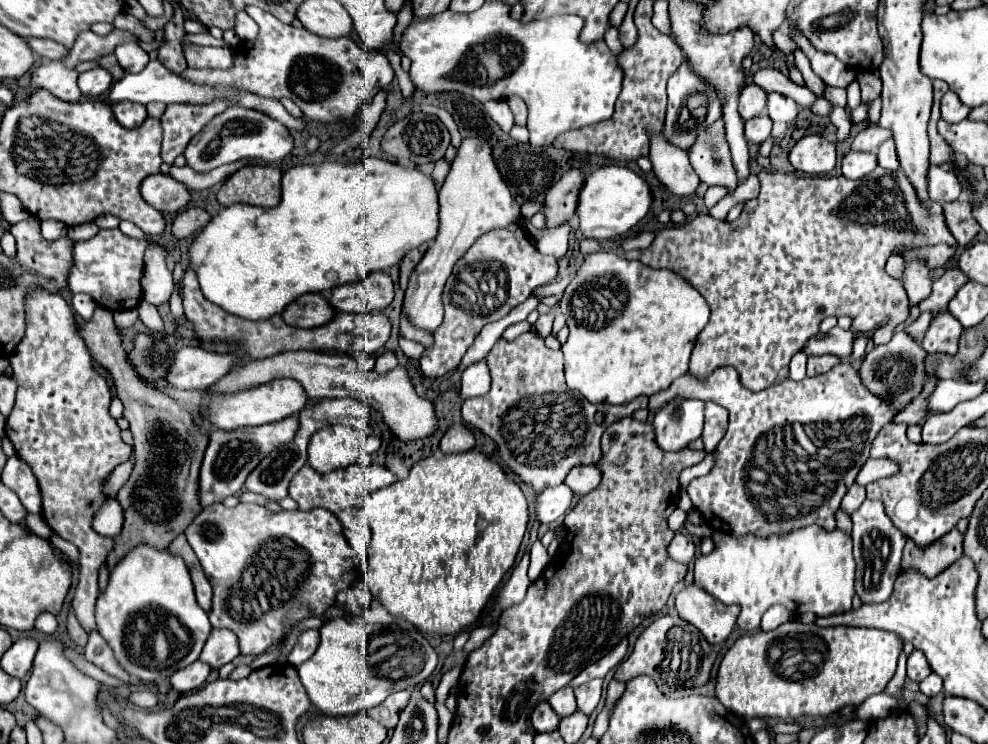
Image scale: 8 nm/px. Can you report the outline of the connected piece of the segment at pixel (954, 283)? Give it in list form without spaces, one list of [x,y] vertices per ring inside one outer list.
[[[951,268],[947,270],[939,280],[933,282],[933,292],[929,298],[925,298],[919,303],[921,310],[933,310],[933,314],[947,310],[947,302],[955,296],[955,292],[967,282],[969,278],[959,270],[959,268]]]

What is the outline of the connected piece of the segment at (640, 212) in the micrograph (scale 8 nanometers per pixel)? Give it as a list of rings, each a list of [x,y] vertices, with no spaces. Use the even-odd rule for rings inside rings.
[[[625,166],[597,168],[589,176],[585,176],[579,192],[577,200],[579,230],[585,238],[595,238],[595,240],[619,238],[649,212],[649,206],[651,206],[649,186],[633,170]]]

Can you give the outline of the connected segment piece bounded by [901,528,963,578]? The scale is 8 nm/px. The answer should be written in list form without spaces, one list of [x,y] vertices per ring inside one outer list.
[[[955,528],[941,540],[933,542],[927,548],[917,548],[911,540],[907,540],[901,560],[901,570],[917,570],[925,574],[927,578],[937,576],[943,572],[949,564],[959,560],[963,556],[963,534]]]

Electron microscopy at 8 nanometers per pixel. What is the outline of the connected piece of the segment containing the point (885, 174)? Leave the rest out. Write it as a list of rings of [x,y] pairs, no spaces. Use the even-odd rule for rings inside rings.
[[[877,166],[871,174],[867,174],[861,180],[847,180],[845,176],[811,178],[811,176],[765,172],[765,170],[759,172],[757,176],[761,180],[761,192],[759,192],[757,198],[745,202],[745,206],[741,210],[741,216],[737,220],[723,222],[723,220],[711,218],[709,214],[695,216],[689,222],[657,230],[655,238],[653,238],[653,244],[649,248],[625,252],[627,260],[639,260],[639,262],[643,262],[643,264],[647,264],[651,268],[667,268],[667,270],[673,270],[673,272],[681,274],[709,302],[711,318],[709,318],[709,324],[705,326],[705,330],[701,332],[701,336],[697,338],[697,344],[693,348],[693,354],[691,354],[691,360],[689,360],[689,374],[703,380],[705,376],[709,376],[719,366],[733,366],[739,372],[741,384],[745,388],[749,388],[749,390],[753,390],[753,392],[769,388],[771,384],[775,384],[779,380],[785,380],[789,376],[789,360],[791,360],[791,356],[795,352],[799,352],[805,346],[805,342],[819,332],[819,324],[827,316],[837,316],[837,318],[839,316],[849,316],[853,320],[853,332],[871,332],[871,330],[879,328],[881,324],[885,324],[889,320],[893,320],[895,326],[905,322],[907,316],[909,316],[909,300],[905,296],[905,290],[901,288],[901,282],[893,280],[885,272],[885,262],[887,262],[889,256],[897,256],[901,248],[919,248],[919,246],[939,244],[939,242],[958,246],[953,234],[949,232],[949,228],[945,224],[943,206],[935,202],[933,206],[925,208],[925,204],[921,204],[921,200],[917,200],[917,192],[913,192],[913,184],[909,184],[909,178],[901,170],[891,172],[891,170],[885,170],[885,168]]]

